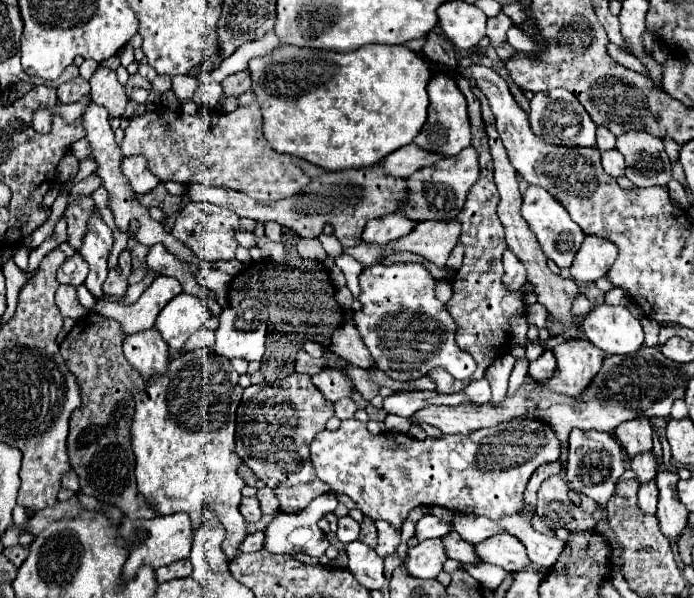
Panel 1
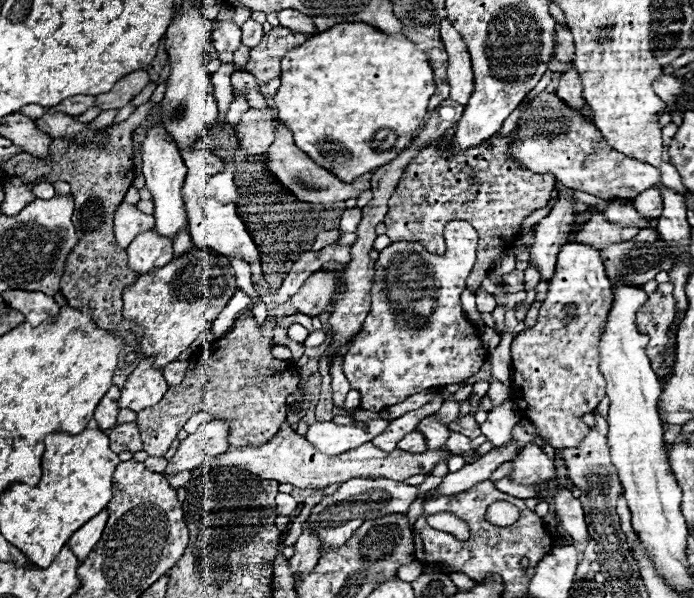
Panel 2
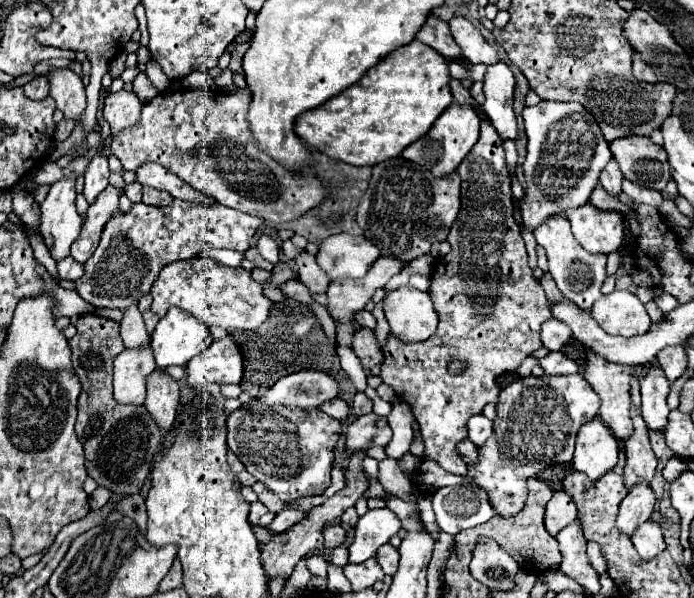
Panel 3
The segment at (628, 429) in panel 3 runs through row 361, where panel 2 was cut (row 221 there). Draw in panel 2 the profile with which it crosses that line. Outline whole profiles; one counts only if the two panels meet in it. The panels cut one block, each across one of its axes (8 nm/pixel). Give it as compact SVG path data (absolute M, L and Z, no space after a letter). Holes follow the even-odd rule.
M594 214L584 226L582 230L576 234L576 242L588 244L596 250L604 250L610 244L618 244L618 242L628 242L630 238L634 238L638 234L638 230L634 228L626 228L626 226L614 226L610 222L606 222L600 214Z

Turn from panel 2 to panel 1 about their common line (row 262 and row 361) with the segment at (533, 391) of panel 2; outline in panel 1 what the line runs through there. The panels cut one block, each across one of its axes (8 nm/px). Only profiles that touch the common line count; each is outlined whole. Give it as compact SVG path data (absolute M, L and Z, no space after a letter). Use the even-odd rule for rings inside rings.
M582 338L558 344L552 354L558 368L550 382L540 382L540 386L550 386L550 390L558 390L562 394L582 394L582 390L590 384L590 378L598 374L604 360L602 350Z

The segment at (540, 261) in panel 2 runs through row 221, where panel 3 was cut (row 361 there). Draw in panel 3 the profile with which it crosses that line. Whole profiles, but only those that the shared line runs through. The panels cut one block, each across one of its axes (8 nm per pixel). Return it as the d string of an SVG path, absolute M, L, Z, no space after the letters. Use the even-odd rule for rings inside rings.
M550 352L546 358L540 360L540 366L548 376L562 376L562 374L578 374L580 366L566 358L562 352Z

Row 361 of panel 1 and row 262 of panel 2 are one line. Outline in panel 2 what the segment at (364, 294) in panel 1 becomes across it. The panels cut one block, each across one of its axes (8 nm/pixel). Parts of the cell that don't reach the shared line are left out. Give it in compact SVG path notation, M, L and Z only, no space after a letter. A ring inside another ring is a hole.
M464 224L464 232L458 230L458 244L450 244L448 252L442 256L430 254L420 242L392 242L380 252L378 260L374 262L370 290L372 308L342 362L342 370L350 386L362 394L362 410L382 412L384 408L394 406L416 392L432 388L440 390L480 372L488 358L488 350L482 346L478 330L460 308L460 294L476 258L476 242L476 230L470 224Z

